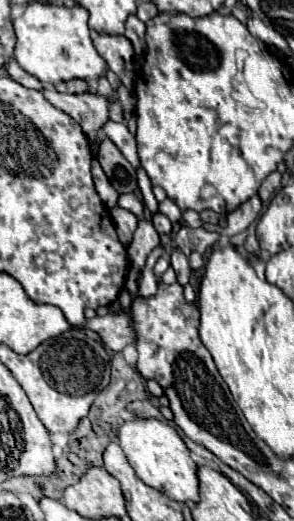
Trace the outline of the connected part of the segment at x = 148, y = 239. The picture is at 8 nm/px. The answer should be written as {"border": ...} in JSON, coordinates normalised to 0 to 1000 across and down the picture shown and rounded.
{"border":[[[473,422],[452,464],[439,472],[439,522],[432,522],[432,537],[425,537],[425,557],[446,564],[446,572],[466,572],[493,495],[527,472],[541,472],[534,441],[514,434],[514,426]]]}

